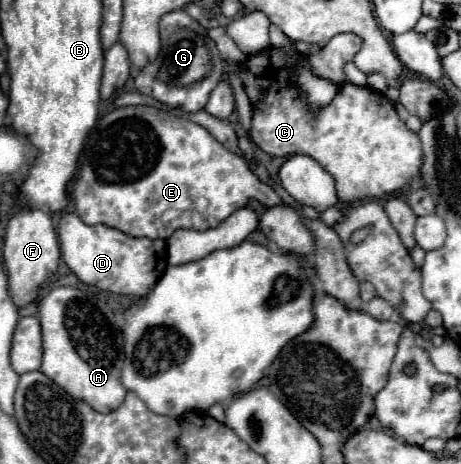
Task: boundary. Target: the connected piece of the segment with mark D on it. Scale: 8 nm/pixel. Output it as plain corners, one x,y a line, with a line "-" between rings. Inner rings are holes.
75,212
61,216
57,232
63,261
81,282
89,286
97,286
113,294
141,298
153,290
166,269
167,252
164,240
131,238
121,230
103,224
89,226

